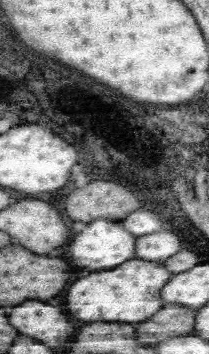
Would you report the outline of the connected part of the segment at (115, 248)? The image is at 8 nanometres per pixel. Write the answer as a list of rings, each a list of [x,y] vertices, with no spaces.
[[[100,219],[91,221],[82,233],[74,237],[70,243],[70,259],[78,267],[104,271],[133,260],[136,245],[136,237],[120,223]]]

